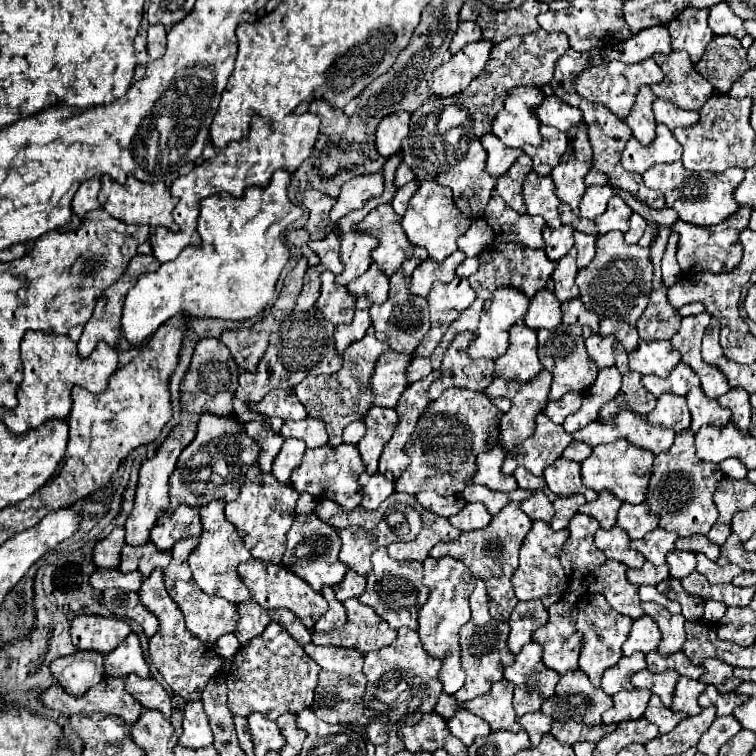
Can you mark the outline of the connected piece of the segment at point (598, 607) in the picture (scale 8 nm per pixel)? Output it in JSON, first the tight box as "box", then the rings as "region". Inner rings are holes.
{"box":[576,594,632,688],"region":[[[586,594],[586,596],[582,596],[580,602],[576,604],[576,608],[578,608],[576,630],[584,638],[582,650],[580,650],[580,670],[586,672],[586,676],[592,682],[592,686],[598,688],[604,670],[614,666],[622,656],[620,648],[622,648],[624,640],[628,638],[628,632],[630,632],[630,626],[632,626],[632,618],[614,612],[614,608],[610,608],[610,604],[606,602],[606,598],[602,594]]]}

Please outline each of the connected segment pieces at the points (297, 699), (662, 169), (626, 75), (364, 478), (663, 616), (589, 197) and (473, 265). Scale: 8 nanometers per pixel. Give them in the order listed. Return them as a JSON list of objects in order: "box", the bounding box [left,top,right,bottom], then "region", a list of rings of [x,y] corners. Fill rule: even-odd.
[{"box":[226,622,318,720],"region":[[[270,622],[266,630],[244,644],[232,660],[232,668],[226,674],[228,708],[238,716],[260,712],[268,720],[276,720],[286,712],[298,714],[312,704],[318,672],[318,664],[306,656],[302,646],[278,622]]]},{"box":[642,162,744,226],"region":[[[680,162],[672,164],[658,164],[650,168],[650,172],[642,174],[644,184],[648,188],[660,190],[666,198],[666,206],[676,210],[684,222],[694,226],[712,226],[726,220],[726,216],[738,210],[738,202],[734,200],[732,192],[742,182],[744,170],[742,168],[728,168],[726,172],[690,172]]]},{"box":[574,58,664,120],"region":[[[650,58],[638,64],[622,64],[622,62],[610,62],[610,64],[602,64],[602,66],[590,66],[584,72],[574,76],[574,88],[576,92],[586,98],[588,102],[596,102],[606,106],[614,116],[618,116],[620,120],[624,120],[636,100],[636,94],[640,90],[640,86],[652,86],[652,84],[660,84],[664,80],[664,74],[660,70],[660,66]]]},{"box":[358,472,394,510],"region":[[[362,472],[358,476],[358,484],[364,492],[364,498],[362,498],[362,508],[364,510],[378,510],[378,506],[394,492],[394,478],[390,472],[384,472],[384,474],[366,474]]]},{"box":[642,602,686,656],"region":[[[644,602],[642,610],[658,624],[658,628],[662,632],[662,642],[660,642],[656,652],[662,656],[670,656],[670,654],[680,652],[682,644],[686,640],[684,616],[682,614],[670,614],[664,606],[652,604],[652,602]]]},{"box":[580,186,614,220],"region":[[[590,186],[584,192],[584,198],[580,202],[580,216],[594,220],[596,216],[602,216],[608,208],[608,200],[614,196],[614,190],[610,186]]]},{"box":[456,258,480,278],"region":[[[466,258],[456,270],[456,274],[460,277],[469,278],[478,271],[480,266],[480,258]]]}]

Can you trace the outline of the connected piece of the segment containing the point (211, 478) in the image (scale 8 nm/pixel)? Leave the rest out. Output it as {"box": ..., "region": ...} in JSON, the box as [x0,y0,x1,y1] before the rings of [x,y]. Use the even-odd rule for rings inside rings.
{"box":[170,414,258,512],"region":[[[202,414],[198,422],[196,438],[190,446],[186,446],[178,458],[176,470],[170,476],[170,508],[172,512],[176,506],[190,506],[200,508],[210,504],[210,500],[226,500],[232,502],[240,494],[240,486],[244,480],[246,470],[258,458],[258,446],[246,432],[242,432],[242,424],[234,424],[230,418],[218,418],[212,414]],[[208,450],[212,454],[212,462],[198,460],[198,454]]]}

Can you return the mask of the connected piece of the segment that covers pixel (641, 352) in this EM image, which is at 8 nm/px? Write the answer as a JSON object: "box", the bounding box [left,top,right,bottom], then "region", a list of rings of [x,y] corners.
{"box":[628,340,680,378],"region":[[[640,340],[638,350],[630,354],[628,368],[638,374],[654,374],[666,378],[670,370],[680,362],[680,352],[670,342],[644,342]]]}

